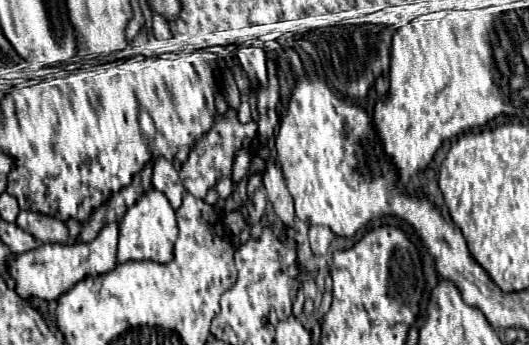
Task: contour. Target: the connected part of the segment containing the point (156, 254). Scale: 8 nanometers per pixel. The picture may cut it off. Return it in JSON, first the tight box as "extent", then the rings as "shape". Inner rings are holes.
{"extent":[117,189,177,263],"shape":[[[149,189],[123,217],[119,223],[119,251],[117,261],[155,261],[155,263],[169,263],[173,259],[173,245],[177,241],[177,219],[171,203],[167,203],[167,197],[157,191]]]}

